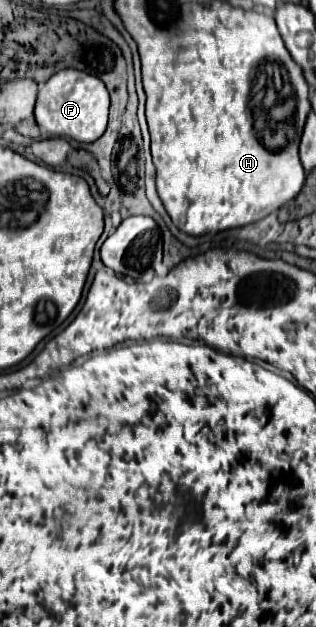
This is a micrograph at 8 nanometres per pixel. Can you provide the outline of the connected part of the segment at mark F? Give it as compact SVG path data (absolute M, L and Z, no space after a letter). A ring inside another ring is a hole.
M61 70L53 74L39 90L35 106L39 128L43 128L51 136L69 138L75 142L95 142L97 138L101 138L107 128L107 112L109 92L105 84L97 76L81 70Z

